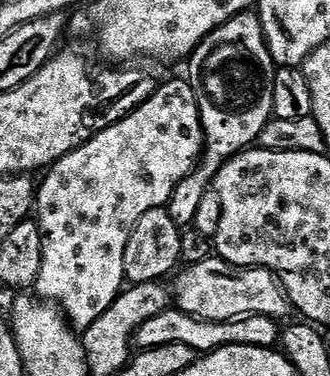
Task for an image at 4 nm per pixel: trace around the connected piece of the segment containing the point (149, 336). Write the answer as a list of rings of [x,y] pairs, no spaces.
[[[167,310],[156,314],[156,318],[148,318],[148,322],[144,322],[144,326],[140,326],[136,333],[136,344],[139,349],[183,344],[192,346],[195,354],[215,352],[229,344],[274,348],[279,340],[280,324],[273,316],[243,316],[236,320],[198,320],[177,310]]]

